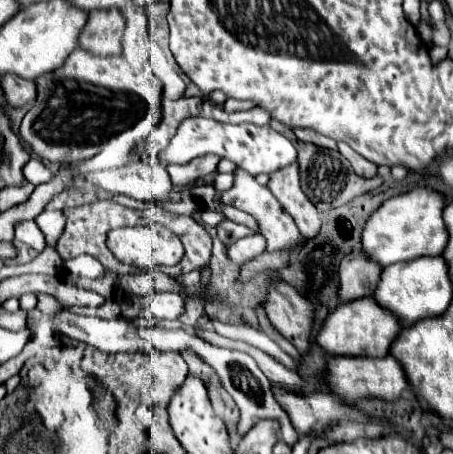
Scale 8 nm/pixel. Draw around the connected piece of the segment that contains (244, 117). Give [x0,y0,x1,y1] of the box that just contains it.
[220,108,270,126]

